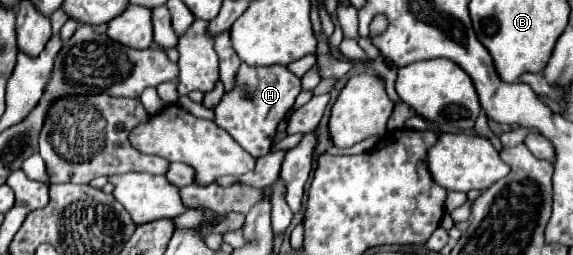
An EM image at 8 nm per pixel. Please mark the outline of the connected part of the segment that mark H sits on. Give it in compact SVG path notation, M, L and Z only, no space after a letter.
M241 63L235 85L231 91L227 91L221 99L221 103L213 109L215 111L215 125L225 129L247 153L253 157L267 155L273 137L277 133L277 125L285 117L285 113L293 107L297 95L301 91L301 79L295 77L287 67L269 65L269 67L251 67L247 63Z

